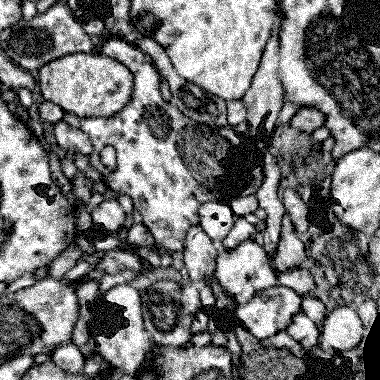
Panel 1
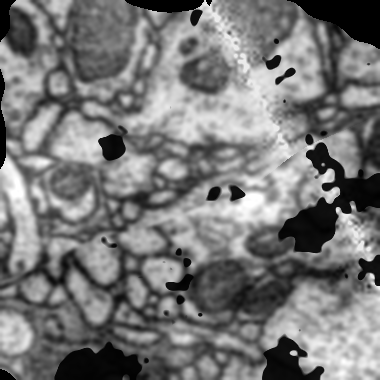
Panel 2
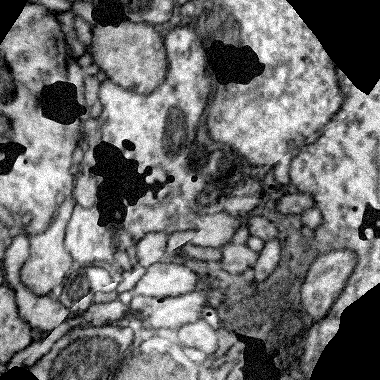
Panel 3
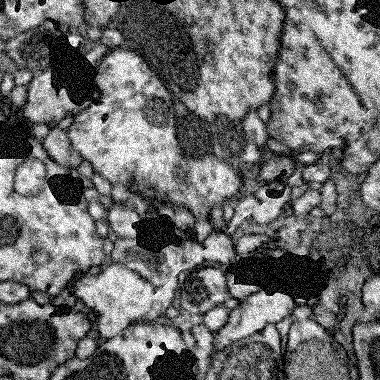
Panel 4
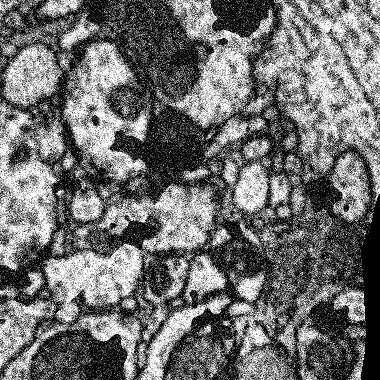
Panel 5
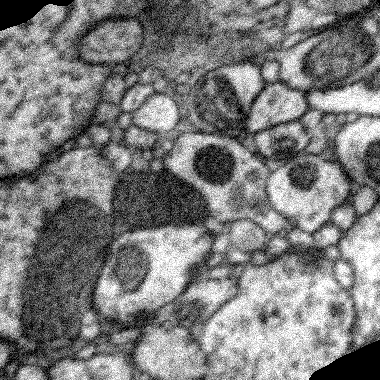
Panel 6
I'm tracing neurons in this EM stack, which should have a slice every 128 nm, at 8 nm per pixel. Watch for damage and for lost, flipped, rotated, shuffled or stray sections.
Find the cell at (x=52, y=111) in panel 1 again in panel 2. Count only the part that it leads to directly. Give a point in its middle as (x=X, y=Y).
(x=295, y=126)

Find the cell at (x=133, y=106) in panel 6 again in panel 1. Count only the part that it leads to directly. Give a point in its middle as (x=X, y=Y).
(x=243, y=230)

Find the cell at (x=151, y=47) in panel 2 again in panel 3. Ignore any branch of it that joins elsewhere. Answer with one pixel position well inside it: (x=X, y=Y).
(x=1, y=214)

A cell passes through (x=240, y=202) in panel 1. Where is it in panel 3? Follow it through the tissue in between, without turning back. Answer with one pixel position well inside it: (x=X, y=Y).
(x=261, y=228)

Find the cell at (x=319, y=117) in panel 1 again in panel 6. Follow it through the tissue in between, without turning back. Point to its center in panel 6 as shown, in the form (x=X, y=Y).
(x=142, y=138)

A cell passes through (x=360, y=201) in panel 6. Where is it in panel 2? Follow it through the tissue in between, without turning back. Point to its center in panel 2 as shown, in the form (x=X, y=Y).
(x=57, y=86)

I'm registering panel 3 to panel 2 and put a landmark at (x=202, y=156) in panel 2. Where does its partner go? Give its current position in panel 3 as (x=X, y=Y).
(x=81, y=156)

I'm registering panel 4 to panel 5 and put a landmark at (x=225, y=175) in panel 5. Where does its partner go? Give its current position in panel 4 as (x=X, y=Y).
(x=226, y=208)

